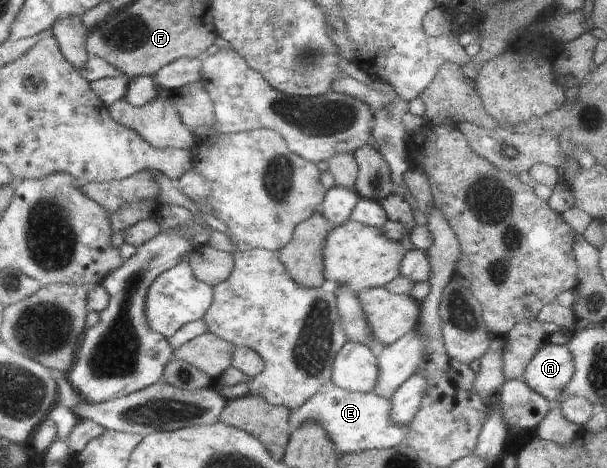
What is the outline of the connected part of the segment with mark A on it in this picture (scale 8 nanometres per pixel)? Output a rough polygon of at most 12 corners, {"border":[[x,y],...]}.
{"border":[[546,343],[530,357],[525,383],[554,403],[572,379],[565,346]]}

